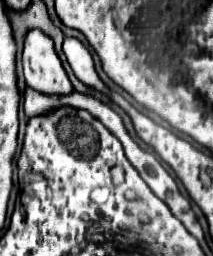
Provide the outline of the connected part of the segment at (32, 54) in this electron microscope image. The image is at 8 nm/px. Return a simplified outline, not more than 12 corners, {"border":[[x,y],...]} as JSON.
{"border":[[38,30],[26,34],[26,86],[54,96],[74,88],[54,44]]}

